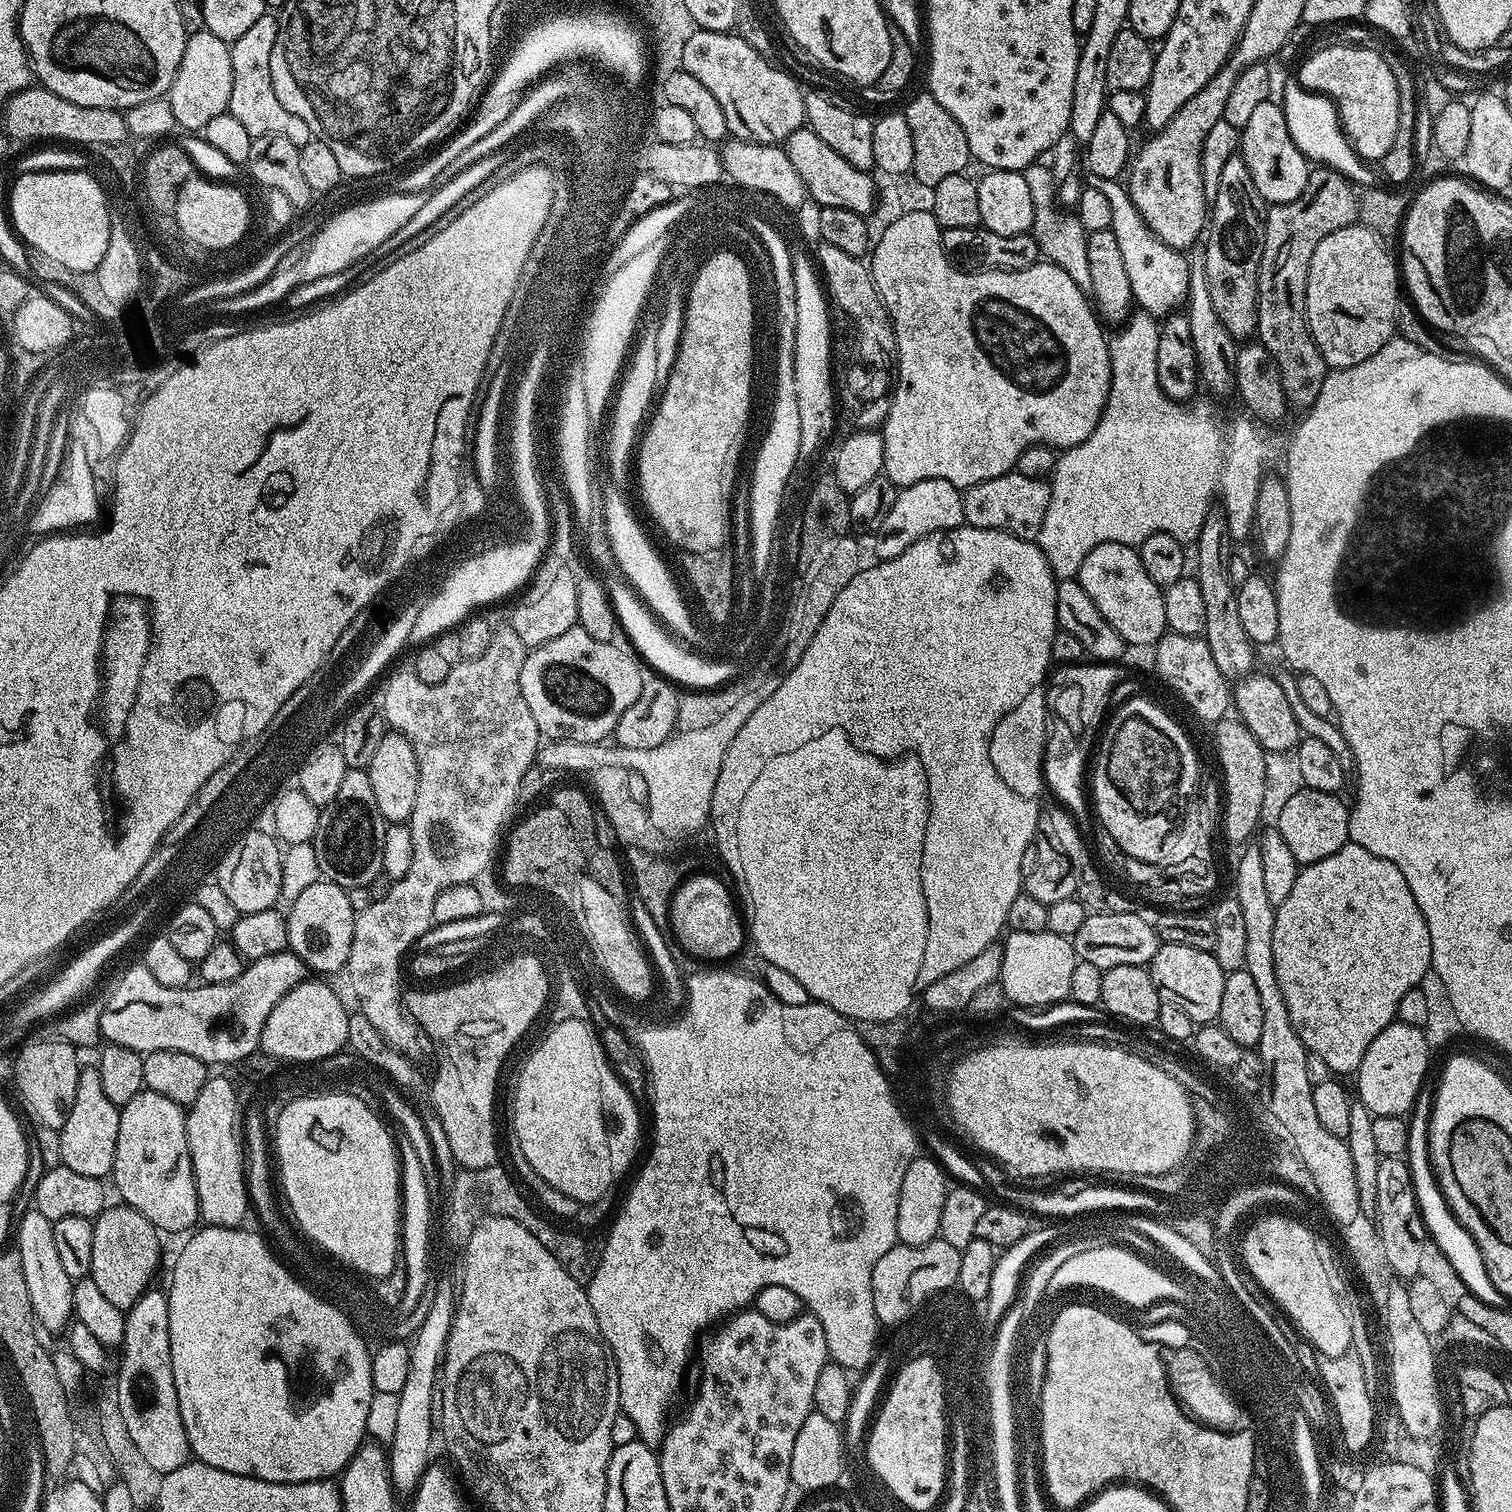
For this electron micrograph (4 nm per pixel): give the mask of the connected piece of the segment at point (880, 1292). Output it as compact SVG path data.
M937 1238L922 1246L906 1246L897 1243L882 1258L878 1258L878 1266L874 1266L872 1275L872 1306L875 1319L887 1325L895 1321L916 1304L916 1300L928 1296L933 1286L943 1286L956 1283L958 1266L960 1265L960 1250L950 1246L949 1242Z

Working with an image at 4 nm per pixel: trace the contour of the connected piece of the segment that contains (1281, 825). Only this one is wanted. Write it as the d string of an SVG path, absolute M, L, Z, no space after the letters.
M1302 787L1300 792L1294 794L1290 802L1282 809L1278 817L1275 831L1282 834L1286 847L1290 854L1294 854L1297 865L1313 864L1322 862L1322 858L1330 858L1342 846L1349 843L1348 818L1350 815L1349 805L1340 801L1341 797L1335 792L1323 792L1313 788Z

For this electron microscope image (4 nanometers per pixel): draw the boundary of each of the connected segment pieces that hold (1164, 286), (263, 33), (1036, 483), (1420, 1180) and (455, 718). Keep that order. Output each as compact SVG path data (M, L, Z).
M1091 177L1091 187L1102 190L1105 198L1110 198L1110 210L1114 213L1112 233L1118 238L1118 247L1122 253L1122 263L1126 266L1126 275L1130 277L1130 290L1135 307L1151 316L1163 318L1173 315L1176 308L1188 299L1190 282L1190 260L1178 248L1166 246L1146 226L1142 214L1134 206L1127 187L1119 179Z
M265 14L262 18L258 18L258 22L254 22L254 26L250 26L250 30L246 30L246 34L242 34L242 38L231 41L232 85L230 86L230 102L227 111L234 114L234 118L238 118L238 122L242 122L242 126L246 126L246 130L252 137L277 136L290 142L294 147L301 148L302 145L314 138L310 126L306 126L306 122L302 122L302 118L290 114L286 110L286 106L282 106L282 102L278 102L278 94L274 94L274 82L270 78L270 54L274 54L274 42L278 42L279 29L279 19L275 15Z
M1015 470L978 482L963 489L964 524L969 528L985 528L1008 532L1023 540L1035 541L1046 518L1046 506L1050 506L1051 483L1047 479L1026 478L1026 474Z
M1425 1082L1420 1088L1420 1093L1416 1096L1416 1103L1412 1105L1410 1123L1408 1124L1406 1159L1412 1171L1412 1181L1414 1182L1414 1190L1418 1198L1420 1216L1424 1220L1430 1240L1437 1244L1438 1250L1449 1260L1450 1266L1457 1272L1458 1278L1462 1278L1464 1285L1479 1300L1486 1302L1492 1308L1503 1308L1506 1301L1504 1301L1503 1294L1496 1289L1499 1288L1497 1281L1490 1278L1488 1267L1482 1258L1482 1250L1478 1250L1474 1238L1460 1224L1459 1218L1452 1213L1452 1208L1448 1205L1448 1199L1444 1197L1444 1192L1436 1180L1436 1174L1432 1171L1428 1154L1428 1125L1435 1098L1435 1087L1431 1083Z
M504 626L493 635L490 646L478 659L452 665L450 674L442 682L427 684L412 670L387 677L382 715L391 731L400 732L411 742L418 758L418 798L410 821L414 862L410 862L410 870L406 870L403 878L393 883L385 899L372 902L365 912L357 915L346 973L353 994L360 999L358 1011L377 1027L390 1047L401 1053L414 1053L418 1029L404 1011L400 963L405 963L408 947L410 950L415 946L433 926L432 911L438 894L450 886L472 884L477 875L489 871L488 863L498 852L496 839L500 831L502 836L504 823L512 807L518 804L518 782L522 782L522 774L533 767L536 751L542 743L538 722L534 722L534 714L530 714L530 706L526 706L526 698L522 698L520 675L525 655L522 638L518 638L511 626Z

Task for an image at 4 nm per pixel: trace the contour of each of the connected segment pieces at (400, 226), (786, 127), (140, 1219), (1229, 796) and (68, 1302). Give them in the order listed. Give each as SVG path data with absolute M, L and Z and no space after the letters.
M428 192L383 194L377 200L368 200L365 204L356 204L353 208L344 208L337 216L332 216L316 232L316 237L308 244L304 253L295 257L298 266L308 270L308 285L315 285L327 276L336 276L356 263L367 261L374 250L384 247L386 238L397 230L404 230L406 222L422 210L428 201Z
M694 32L682 55L683 71L694 74L714 98L718 98L718 106L722 106L722 114L726 114L729 133L741 140L755 140L758 144L779 145L787 141L794 130L805 127L804 92L797 79L789 75L784 68L772 65L769 57L760 56L754 46L750 46L738 34L732 32Z
M117 1203L117 1208L105 1207L95 1217L94 1254L90 1278L98 1282L98 1290L102 1290L109 1302L122 1310L127 1310L142 1298L142 1294L153 1287L152 1279L160 1268L160 1240L157 1228L152 1225L138 1210L127 1204Z
M1239 718L1216 721L1216 756L1224 775L1224 832L1232 844L1243 845L1261 823L1262 796L1266 787L1266 758L1262 745Z
M29 1210L23 1213L14 1228L14 1251L19 1254L22 1262L22 1278L26 1278L26 1294L30 1294L32 1315L36 1317L37 1325L45 1333L63 1333L74 1316L74 1282L60 1261L54 1242L53 1223L41 1212Z

